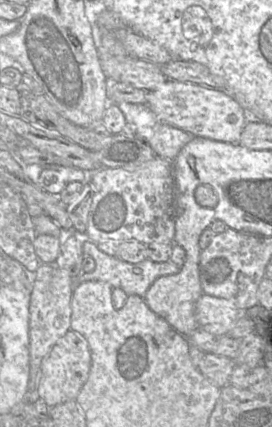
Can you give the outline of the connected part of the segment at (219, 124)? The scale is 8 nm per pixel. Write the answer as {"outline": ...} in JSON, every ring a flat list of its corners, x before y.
{"outline":[[167,80,156,90,148,92,145,104,158,119,164,123,192,134,195,137,203,137,225,143,239,143,241,133,251,118,233,97,223,91,207,86]]}

